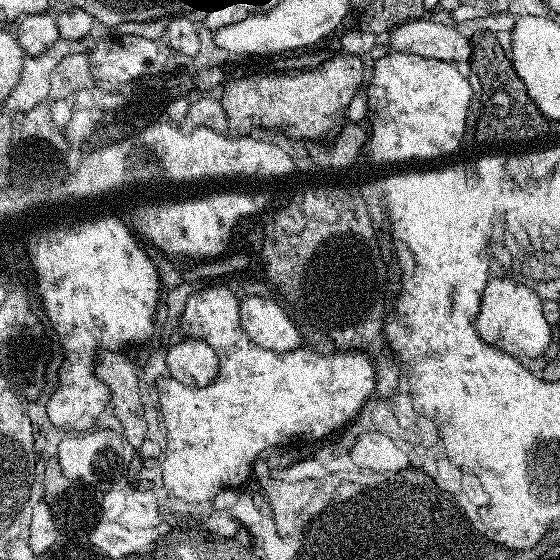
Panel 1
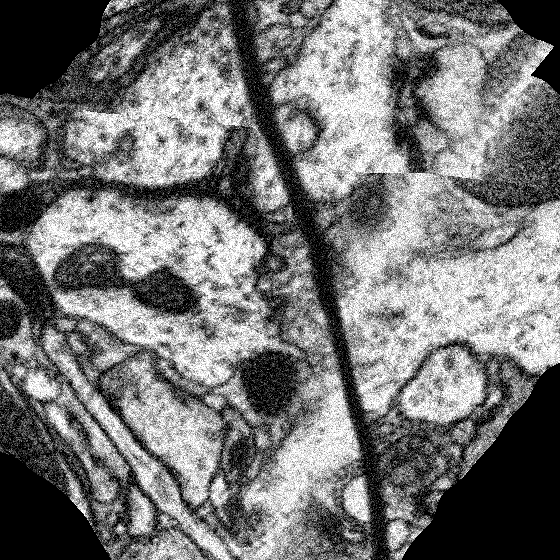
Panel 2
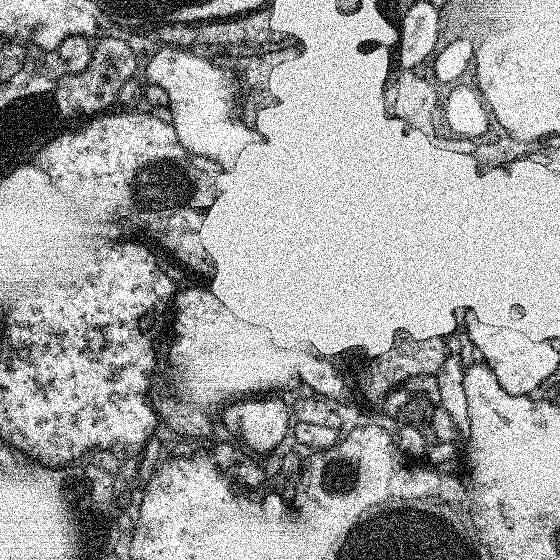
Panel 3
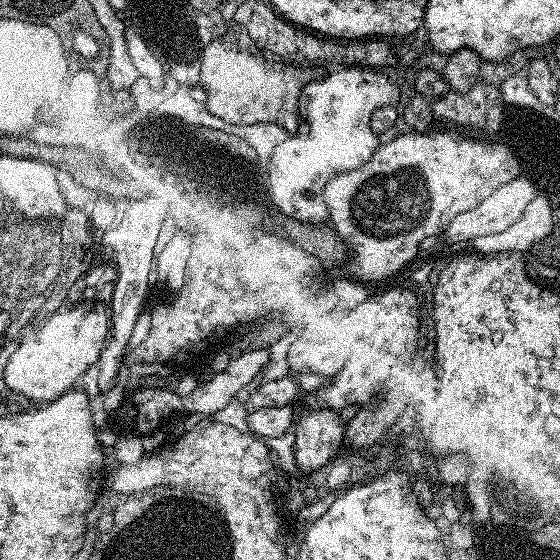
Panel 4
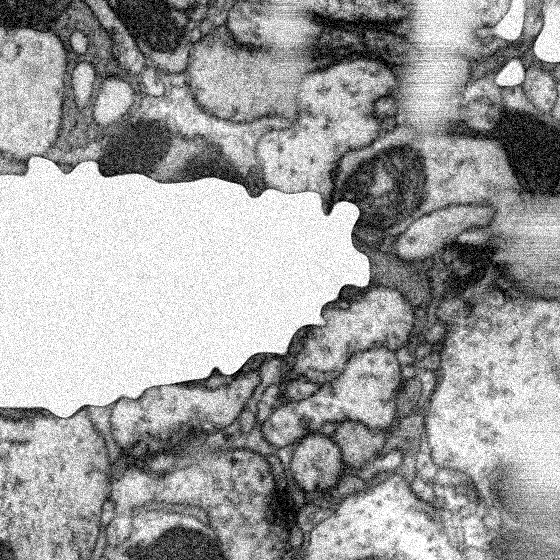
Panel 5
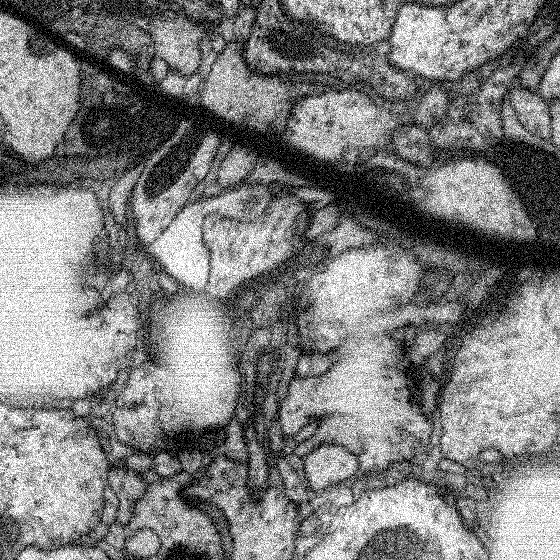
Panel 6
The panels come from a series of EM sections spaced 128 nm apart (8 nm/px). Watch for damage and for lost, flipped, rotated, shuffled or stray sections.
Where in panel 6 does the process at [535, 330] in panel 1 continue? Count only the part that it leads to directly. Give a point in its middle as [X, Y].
[83, 360]

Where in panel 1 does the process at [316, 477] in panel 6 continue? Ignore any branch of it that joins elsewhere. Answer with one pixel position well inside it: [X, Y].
[194, 364]

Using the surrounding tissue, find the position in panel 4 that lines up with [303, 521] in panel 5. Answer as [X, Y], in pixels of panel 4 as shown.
[296, 515]

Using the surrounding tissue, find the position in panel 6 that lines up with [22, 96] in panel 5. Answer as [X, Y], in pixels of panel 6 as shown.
[32, 72]

